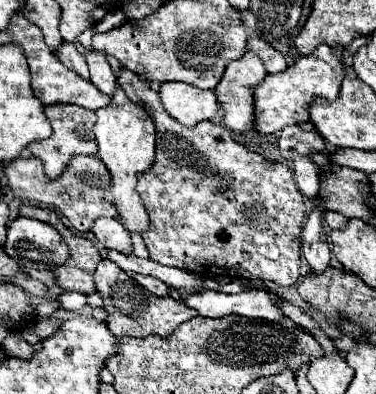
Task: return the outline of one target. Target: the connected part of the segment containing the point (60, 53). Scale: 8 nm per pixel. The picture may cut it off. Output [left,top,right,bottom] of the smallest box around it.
[55,41,89,79]

